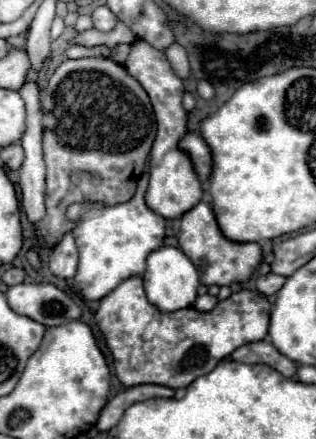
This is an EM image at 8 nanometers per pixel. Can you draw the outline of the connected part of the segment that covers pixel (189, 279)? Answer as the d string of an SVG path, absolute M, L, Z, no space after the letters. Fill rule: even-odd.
M163 246L149 254L147 270L143 274L143 286L147 292L147 300L151 304L155 304L161 312L175 312L179 308L193 306L197 298L199 274L197 274L197 268L191 264L191 260L179 248Z

